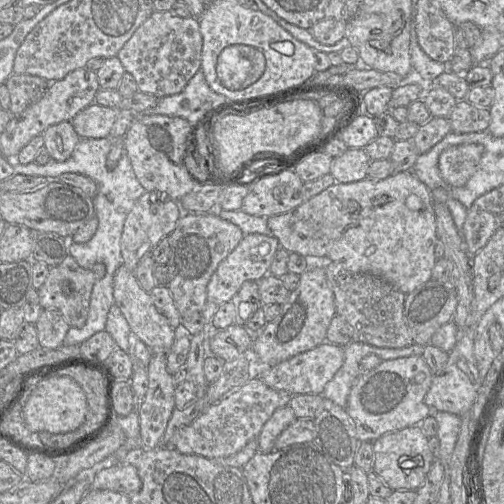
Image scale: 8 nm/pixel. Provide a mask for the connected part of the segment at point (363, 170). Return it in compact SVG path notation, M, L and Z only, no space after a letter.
M349 148L333 159L330 174L339 183L361 181L367 178L371 162L363 148Z

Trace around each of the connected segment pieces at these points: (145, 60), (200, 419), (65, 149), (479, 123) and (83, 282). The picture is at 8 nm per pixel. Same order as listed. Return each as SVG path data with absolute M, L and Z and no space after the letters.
M154 11L119 50L117 57L125 71L135 78L140 92L163 98L180 93L194 74L201 70L202 47L198 18L181 18L171 11Z
M251 379L209 406L191 424L181 428L172 437L170 446L182 454L201 455L209 459L234 455L257 438L275 410L289 405L292 397L287 391L269 387L261 379Z
M62 121L52 125L41 135L51 158L59 162L69 159L80 141L80 137L70 121Z
M466 99L457 101L447 118L455 133L486 131L491 120L489 109L476 107Z
M68 254L60 264L50 268L46 281L38 290L39 304L43 309L58 309L70 327L81 328L88 318L95 283L93 271L81 267L74 257Z

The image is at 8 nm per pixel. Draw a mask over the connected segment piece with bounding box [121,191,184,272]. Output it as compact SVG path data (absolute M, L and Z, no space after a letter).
M146 191L134 204L124 224L121 237L123 265L134 272L140 259L151 253L163 237L172 233L183 213L178 201L160 192Z

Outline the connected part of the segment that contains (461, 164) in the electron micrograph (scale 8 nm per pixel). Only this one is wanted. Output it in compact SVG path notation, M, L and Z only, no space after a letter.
M461 144L445 149L438 159L442 179L451 187L464 186L476 172L483 153L481 144Z

